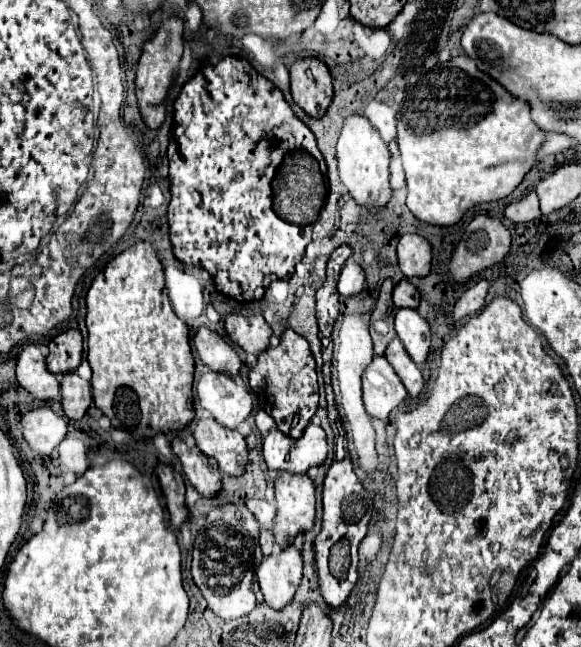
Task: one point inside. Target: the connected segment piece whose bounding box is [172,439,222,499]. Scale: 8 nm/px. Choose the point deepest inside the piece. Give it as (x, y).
(201, 472)

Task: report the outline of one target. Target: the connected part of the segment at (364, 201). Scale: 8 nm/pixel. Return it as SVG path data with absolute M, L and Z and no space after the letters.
M350 115L344 121L340 139L338 139L338 173L342 183L348 187L352 199L368 209L384 207L392 195L392 189L388 185L388 163L390 163L390 151L380 139L378 131L368 123L366 117Z

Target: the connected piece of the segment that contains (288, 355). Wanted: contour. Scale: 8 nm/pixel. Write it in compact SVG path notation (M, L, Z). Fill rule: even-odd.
M284 331L276 349L268 347L258 355L256 367L250 371L250 387L256 393L260 407L276 421L278 429L284 435L298 439L318 409L316 363L306 339L294 331Z

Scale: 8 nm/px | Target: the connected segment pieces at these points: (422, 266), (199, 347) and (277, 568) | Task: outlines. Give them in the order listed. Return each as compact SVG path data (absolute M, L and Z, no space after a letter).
M404 235L398 243L398 265L406 279L430 273L430 243L420 235Z
M200 327L194 335L194 347L202 359L202 363L210 371L218 371L230 377L236 377L242 363L230 343L226 343L216 331Z
M290 545L276 555L264 557L258 571L258 583L264 595L264 601L280 611L294 597L300 579L302 579L302 555Z

